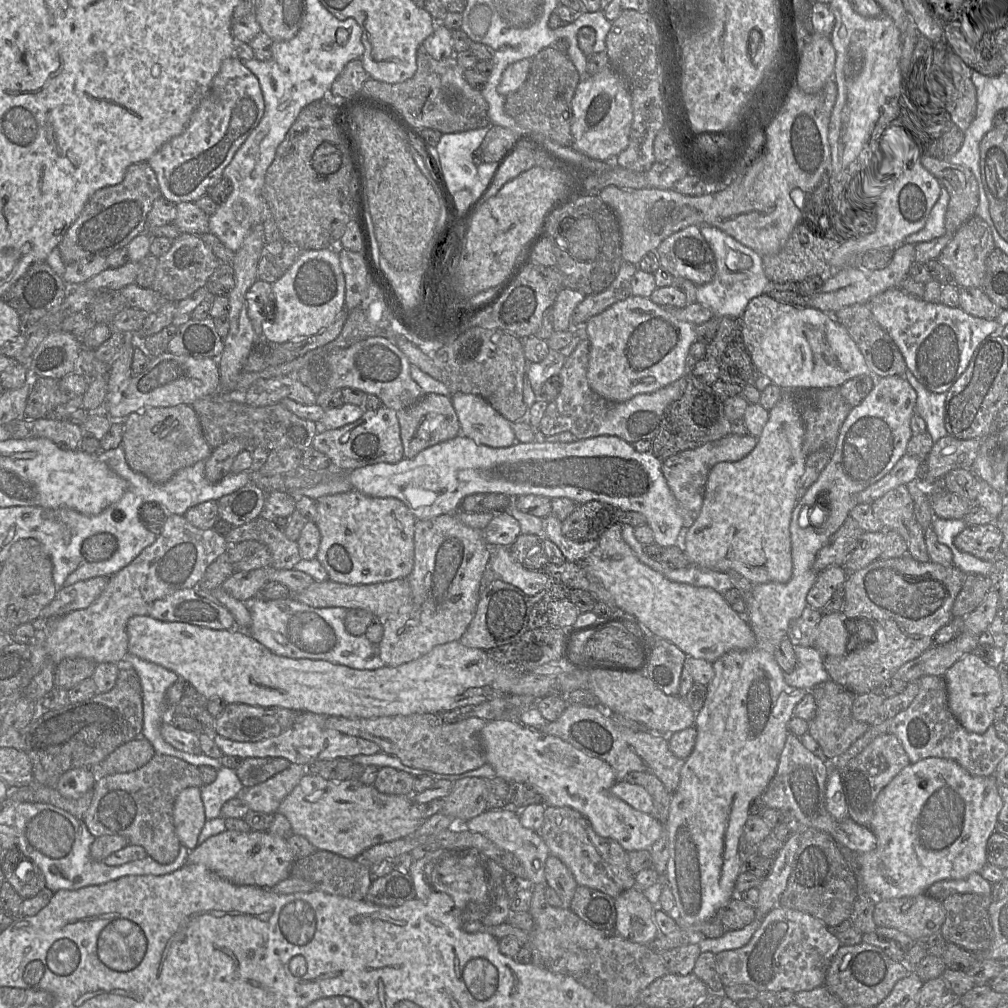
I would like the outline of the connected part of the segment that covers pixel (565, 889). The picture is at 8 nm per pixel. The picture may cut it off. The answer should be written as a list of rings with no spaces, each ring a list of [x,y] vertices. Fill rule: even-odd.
[[[549,855],[545,862],[545,884],[561,899],[564,908],[569,908],[577,888],[570,869],[556,856]]]

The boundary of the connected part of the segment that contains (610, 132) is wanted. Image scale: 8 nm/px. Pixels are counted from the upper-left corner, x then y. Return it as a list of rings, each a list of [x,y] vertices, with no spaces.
[[[609,61],[609,67],[590,77],[582,78],[576,87],[572,99],[571,134],[574,140],[572,148],[594,160],[613,161],[628,146],[632,120],[631,96],[627,82],[610,66]]]

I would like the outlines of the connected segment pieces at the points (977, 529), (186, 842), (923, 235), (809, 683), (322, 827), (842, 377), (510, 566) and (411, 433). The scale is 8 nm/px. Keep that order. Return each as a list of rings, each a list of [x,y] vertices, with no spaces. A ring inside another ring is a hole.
[[[995,522],[984,525],[968,525],[954,539],[962,552],[986,560],[995,561],[1000,556],[1003,534]]]
[[[200,788],[182,790],[174,802],[173,823],[180,843],[190,851],[198,845],[197,839],[205,821]]]
[[[943,183],[940,187],[940,196],[932,208],[925,226],[918,232],[907,236],[904,243],[917,244],[927,242],[946,234],[945,215],[949,203],[949,193]]]
[[[794,646],[797,659],[795,669],[784,673],[785,682],[795,688],[810,691],[816,685],[830,680],[823,666],[824,655],[816,647]]]
[[[308,772],[277,812],[289,820],[294,834],[304,836],[317,850],[355,859],[374,845],[412,835],[424,821],[411,814],[412,805],[412,796],[384,794],[359,779],[333,781]]]
[[[769,293],[757,295],[748,302],[742,316],[740,317],[740,339],[750,354],[752,363],[758,374],[769,378],[773,384],[779,386],[784,391],[806,391],[825,388],[838,388],[846,381],[857,376],[872,375],[856,343],[848,334],[847,330],[837,321],[836,312],[834,314],[827,314],[815,308],[796,307],[773,298]]]
[[[490,546],[489,567],[494,574],[528,596],[534,596],[545,588],[551,589],[551,580],[541,570],[529,570],[517,562],[508,547]]]
[[[425,394],[411,406],[397,411],[404,458],[414,458],[422,450],[460,435],[460,423],[450,397]]]

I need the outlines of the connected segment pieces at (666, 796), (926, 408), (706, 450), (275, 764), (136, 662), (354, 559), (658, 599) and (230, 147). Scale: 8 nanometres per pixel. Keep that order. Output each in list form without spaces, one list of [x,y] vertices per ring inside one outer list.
[[[630,772],[626,775],[625,780],[631,784],[641,785],[647,790],[653,801],[653,810],[650,815],[665,826],[673,794],[666,790],[655,775],[648,772]]]
[[[908,369],[904,377],[916,391],[915,411],[925,421],[927,432],[931,435],[932,440],[936,442],[949,435],[944,424],[946,393],[928,391]]]
[[[730,434],[701,447],[679,452],[662,461],[662,473],[678,502],[679,513],[683,518],[683,527],[686,530],[694,524],[701,512],[710,470],[718,463],[736,462],[743,459],[755,448],[757,440],[758,438],[751,435]]]
[[[283,757],[245,758],[235,772],[244,787],[251,787],[285,770],[290,764]]]
[[[127,653],[123,659],[130,663],[133,669],[139,676],[140,684],[142,688],[142,704],[143,704],[143,728],[142,737],[147,739],[153,746],[156,754],[163,754],[179,758],[193,766],[210,766],[215,770],[222,767],[219,759],[214,759],[205,756],[204,754],[191,755],[189,753],[180,751],[168,744],[161,735],[161,726],[164,723],[169,723],[170,717],[173,714],[173,707],[168,704],[166,698],[166,692],[168,688],[173,685],[178,679],[178,675],[173,671],[170,671],[158,664],[148,662],[134,656],[133,654]]]
[[[357,490],[322,496],[316,500],[314,522],[320,532],[320,544],[315,559],[323,566],[328,579],[346,585],[375,584],[407,578],[414,563],[414,527],[417,518],[396,498],[375,498]]]
[[[617,523],[605,531],[597,540],[598,545],[590,555],[583,561],[575,562],[588,566],[588,571],[601,580],[603,586],[613,596],[618,609],[636,619],[643,630],[654,638],[661,638],[673,643],[687,657],[704,659],[712,664],[729,651],[749,650],[755,645],[755,635],[746,617],[734,611],[721,593],[709,587],[696,587],[671,581],[643,564],[622,538],[621,525],[623,524]]]
[[[232,56],[232,57],[225,59],[221,64],[218,73],[213,78],[207,94],[202,98],[202,100],[199,102],[198,106],[195,108],[194,112],[192,113],[190,120],[186,128],[184,129],[184,131],[180,135],[173,137],[168,142],[163,144],[160,147],[160,149],[156,151],[146,161],[156,174],[156,178],[160,187],[162,197],[170,202],[173,202],[174,204],[178,204],[181,202],[195,202],[200,197],[205,195],[207,189],[210,186],[216,184],[220,179],[223,178],[223,170],[232,161],[237,150],[242,146],[242,144],[248,138],[250,133],[259,124],[264,114],[264,110],[265,110],[265,103],[264,103],[264,98],[263,98],[263,94],[261,91],[258,78],[249,69],[247,69],[242,63],[242,61],[238,59],[237,57]]]

